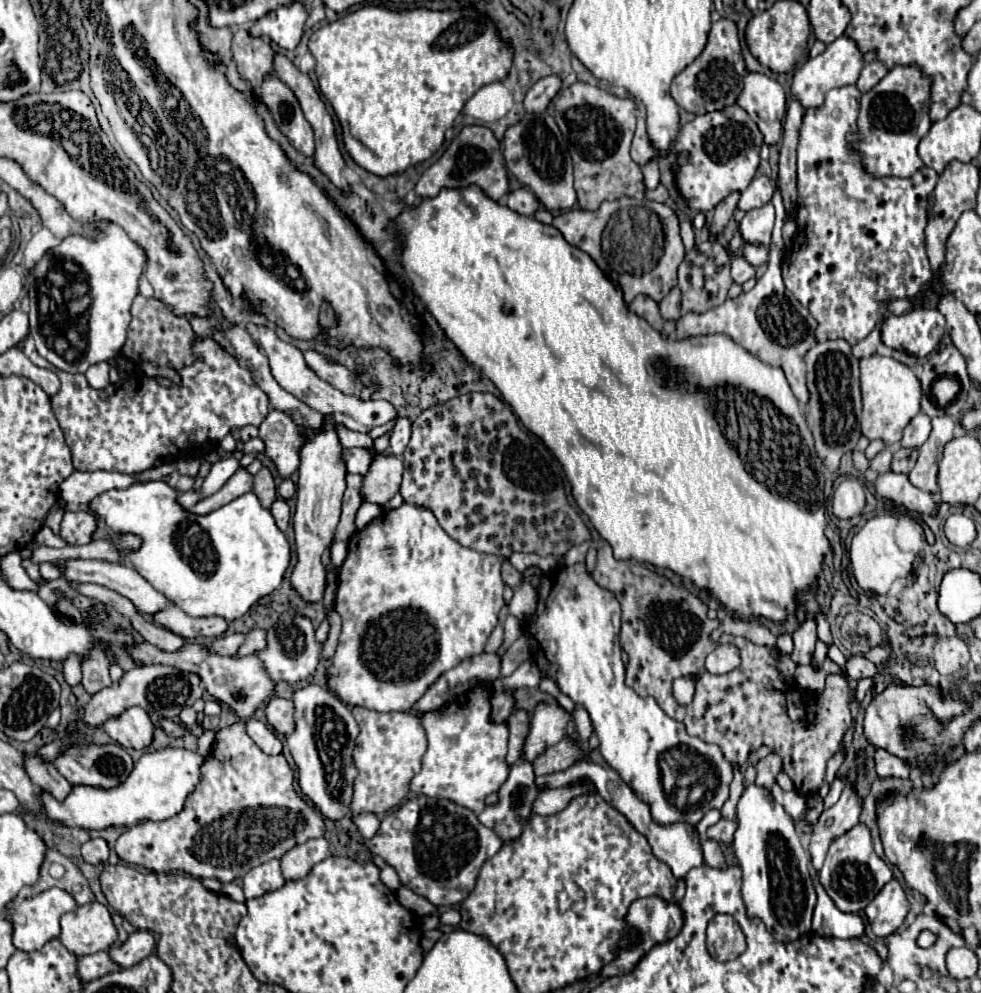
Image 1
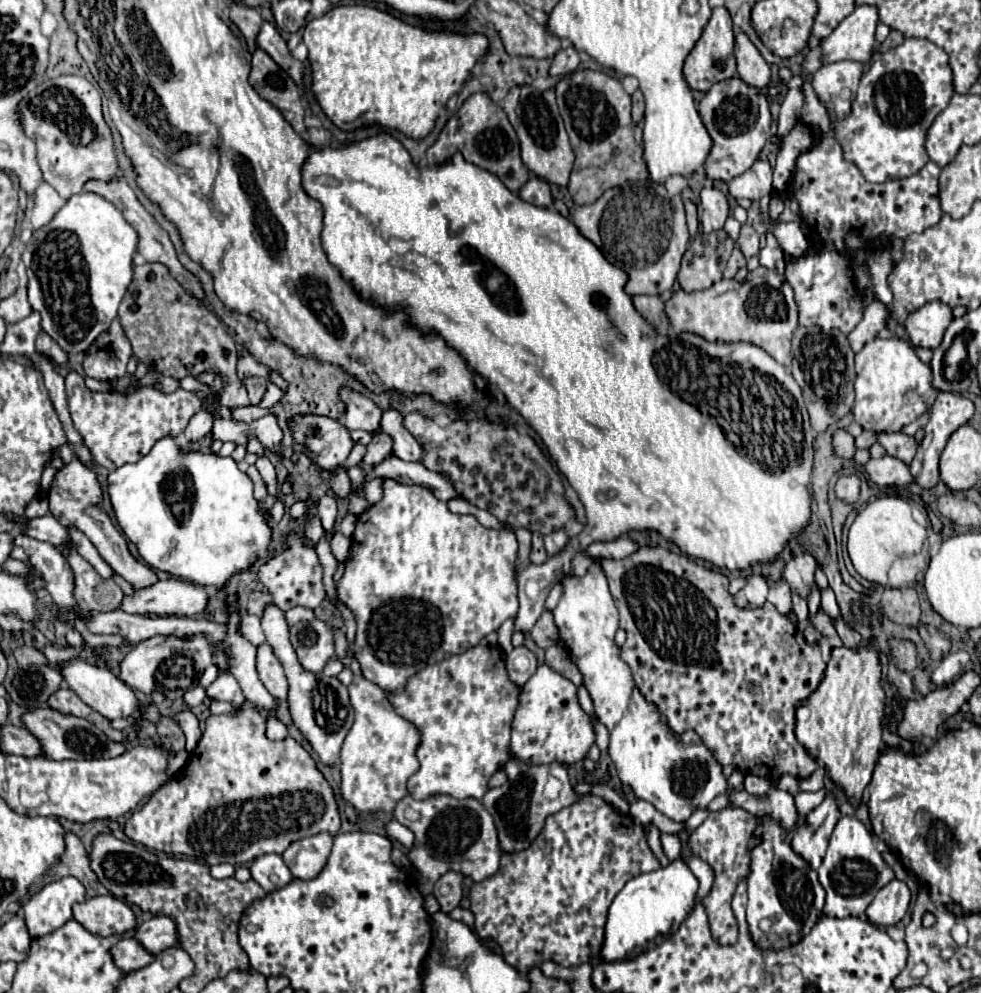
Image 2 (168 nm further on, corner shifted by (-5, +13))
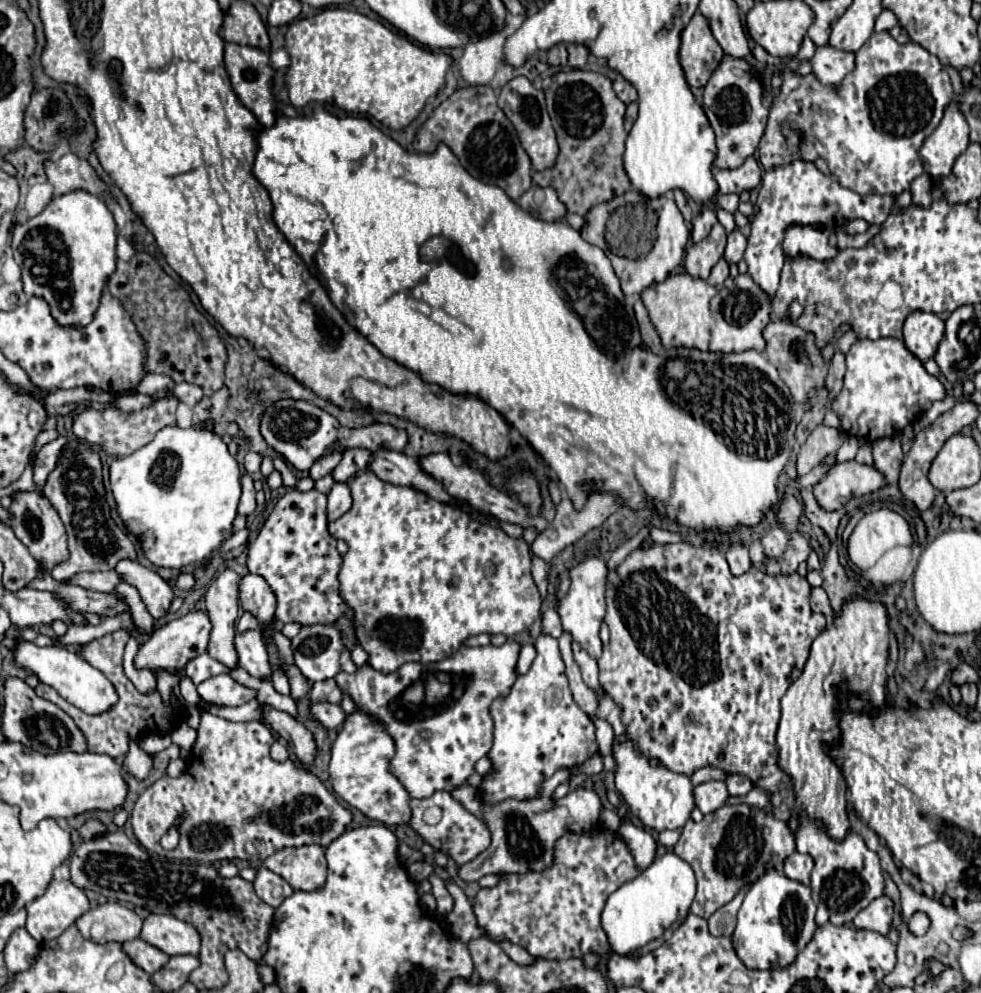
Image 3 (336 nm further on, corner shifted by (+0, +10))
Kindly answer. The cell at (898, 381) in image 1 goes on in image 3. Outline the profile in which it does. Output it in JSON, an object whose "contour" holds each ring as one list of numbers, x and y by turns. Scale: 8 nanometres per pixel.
{"contour":[[862,338,856,340,846,354,844,388,832,402,832,410,840,418,846,434,854,434,866,442,886,436,898,436,908,424,924,414,932,402,944,400,942,382,924,370,924,364,906,350,898,338]]}

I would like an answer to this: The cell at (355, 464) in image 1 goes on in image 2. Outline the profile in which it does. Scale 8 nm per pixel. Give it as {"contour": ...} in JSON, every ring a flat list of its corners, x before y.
{"contour":[[297,415,291,423,295,443,303,443,313,451,317,463,325,469,333,469,345,463,347,455,355,447,349,431,339,421,315,415]]}

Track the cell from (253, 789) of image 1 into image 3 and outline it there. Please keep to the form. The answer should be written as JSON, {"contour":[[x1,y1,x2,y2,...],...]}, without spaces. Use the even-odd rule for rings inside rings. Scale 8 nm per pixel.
{"contour":[[206,710,200,712,198,740,188,758,188,766,180,778,164,776,144,790,132,810,132,830,138,842,158,856,170,860,196,860,202,864,214,864,216,860,266,860,276,850,286,846,318,844,326,848,338,838,354,818,354,810,342,806,332,792,308,770,298,768,292,760,274,762,270,758,270,746,274,736,262,722,228,722],[186,812,186,820,180,826,180,844,176,850,164,850,160,836,172,826,178,814]]}

